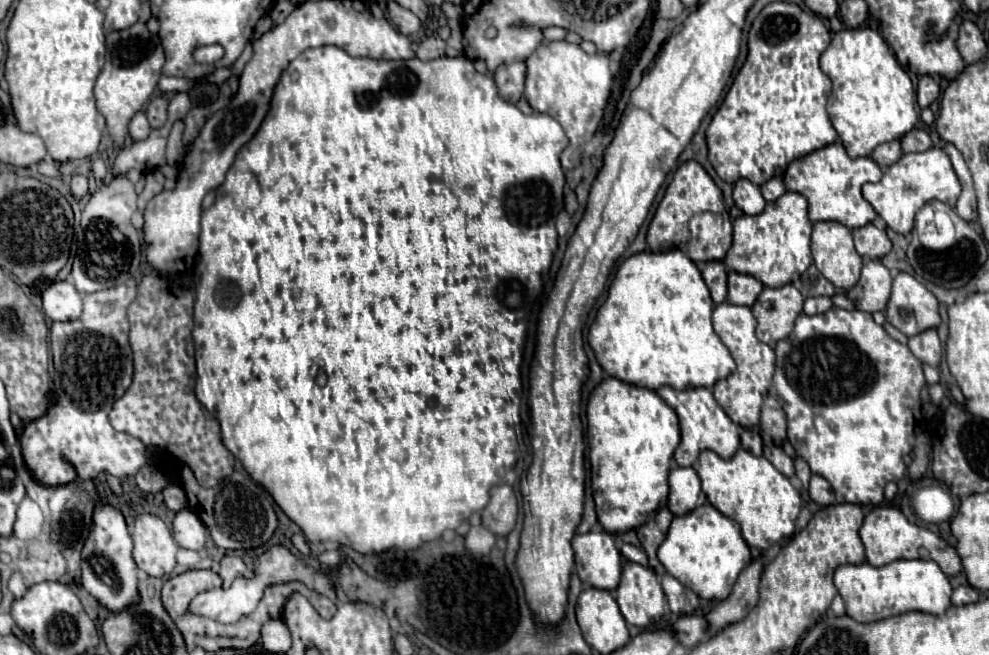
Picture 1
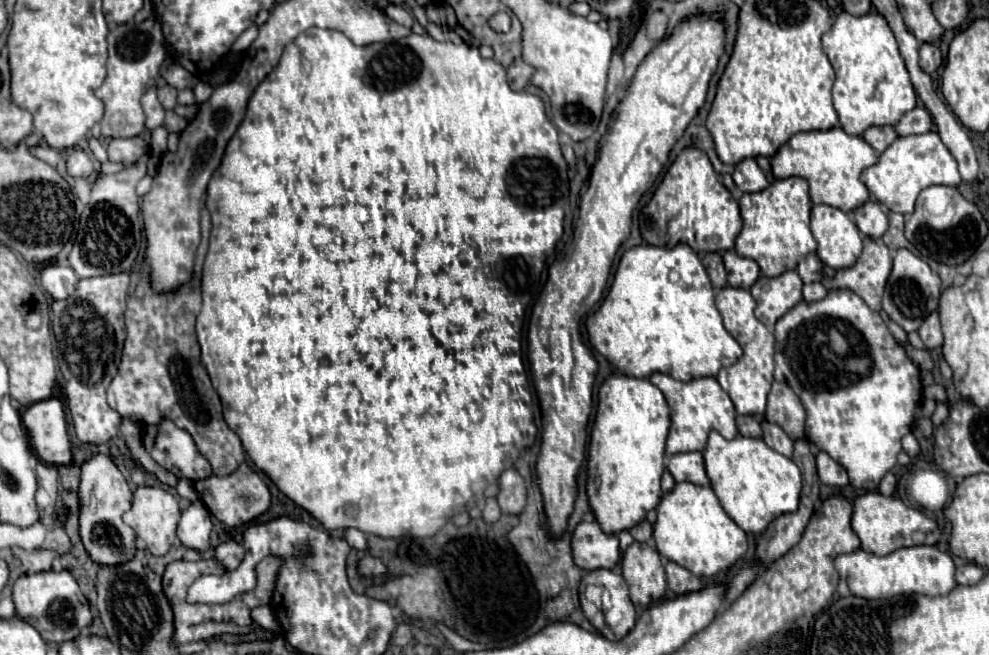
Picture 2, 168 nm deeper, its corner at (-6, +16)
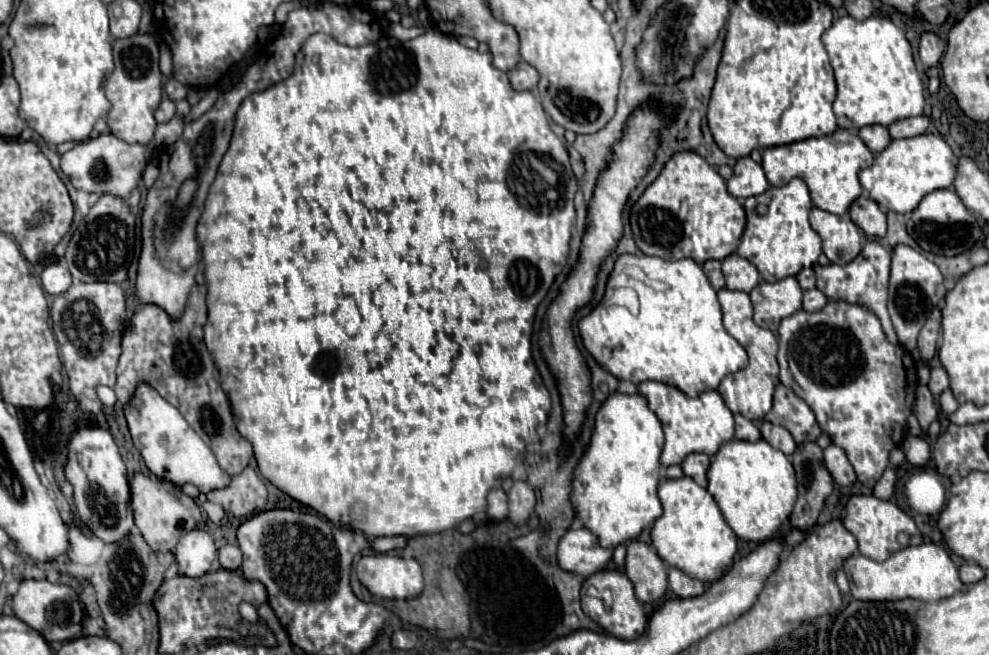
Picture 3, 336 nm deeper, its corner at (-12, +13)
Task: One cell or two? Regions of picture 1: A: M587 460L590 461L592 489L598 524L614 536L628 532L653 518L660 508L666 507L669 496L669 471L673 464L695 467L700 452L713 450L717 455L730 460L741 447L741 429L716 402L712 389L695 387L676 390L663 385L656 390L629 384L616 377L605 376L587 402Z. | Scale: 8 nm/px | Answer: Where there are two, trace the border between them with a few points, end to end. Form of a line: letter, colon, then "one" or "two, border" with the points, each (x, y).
A: two, border (657, 391), (656, 393), (675, 412), (678, 418), (680, 441), (673, 452), (674, 463)

